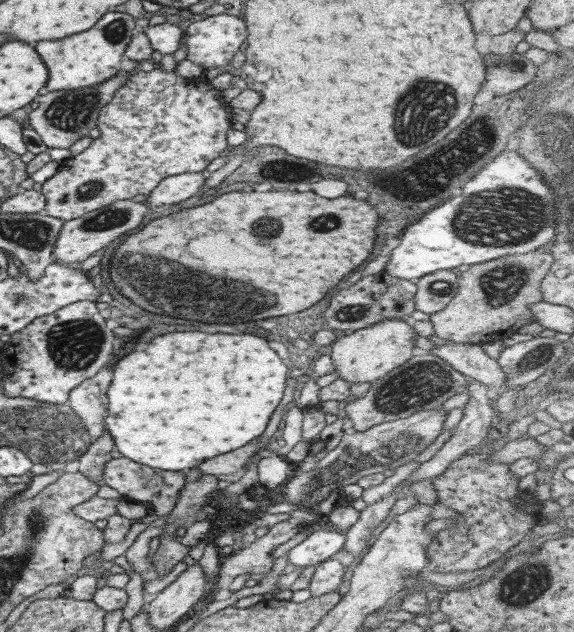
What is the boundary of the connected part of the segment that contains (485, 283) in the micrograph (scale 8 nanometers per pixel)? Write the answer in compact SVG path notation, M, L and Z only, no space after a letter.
M536 248L528 253L500 256L494 261L469 265L466 271L457 272L456 293L439 312L429 315L434 335L454 343L490 343L490 341L498 341L508 337L520 327L534 322L535 317L528 311L527 305L541 301L539 285L552 262L553 257L547 248Z

